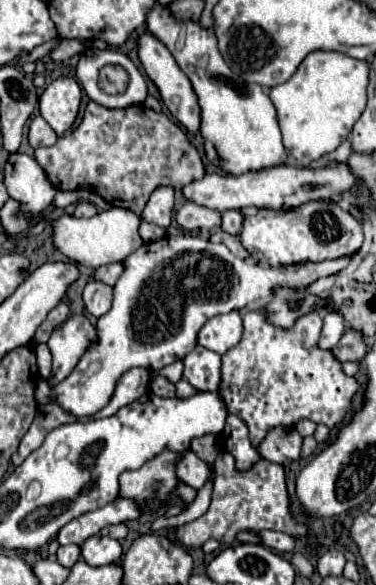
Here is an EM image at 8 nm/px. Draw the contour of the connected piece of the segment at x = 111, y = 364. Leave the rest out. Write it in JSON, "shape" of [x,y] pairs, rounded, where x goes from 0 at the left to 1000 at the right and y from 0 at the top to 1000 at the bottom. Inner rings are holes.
{"shape":[[[449,398],[449,409],[439,405],[407,415],[386,415],[327,446],[332,463],[301,491],[301,521],[279,538],[269,538],[269,545],[258,545],[258,556],[253,556],[263,583],[237,590],[237,597],[221,603],[194,638],[162,655],[130,658],[120,648],[109,648],[98,655],[93,682],[104,692],[152,689],[168,703],[210,716],[242,713],[290,689],[316,644],[338,638],[343,631],[386,627],[386,631],[423,634],[455,624],[460,617],[487,614],[524,590],[524,569],[561,542],[582,535],[636,532],[684,511],[715,508],[721,494],[737,487],[816,491],[848,474],[870,474],[870,470],[886,470],[918,460],[928,446],[934,439],[918,436],[907,443],[875,443],[854,450],[790,450],[790,453],[753,453],[753,456],[715,456],[715,453],[689,453],[678,446],[636,443],[598,419],[572,419],[551,409],[529,409],[503,398]]]}

